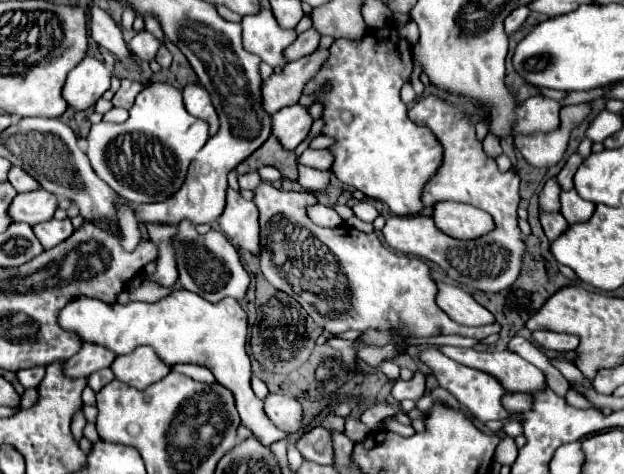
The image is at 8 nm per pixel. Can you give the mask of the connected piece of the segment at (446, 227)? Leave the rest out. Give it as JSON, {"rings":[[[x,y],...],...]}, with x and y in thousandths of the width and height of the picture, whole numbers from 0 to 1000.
{"rings":[[[699,426],[692,447],[702,485],[724,502],[763,502],[792,481],[788,460],[760,435],[737,426]]]}

